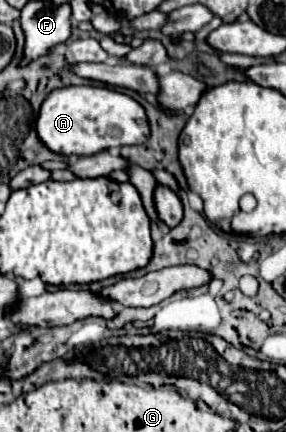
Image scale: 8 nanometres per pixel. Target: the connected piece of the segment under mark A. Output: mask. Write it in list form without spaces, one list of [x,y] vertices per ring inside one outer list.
[[[93,85],[55,89],[41,105],[37,119],[41,141],[61,155],[95,155],[109,147],[141,145],[149,139],[145,109],[129,95]]]

